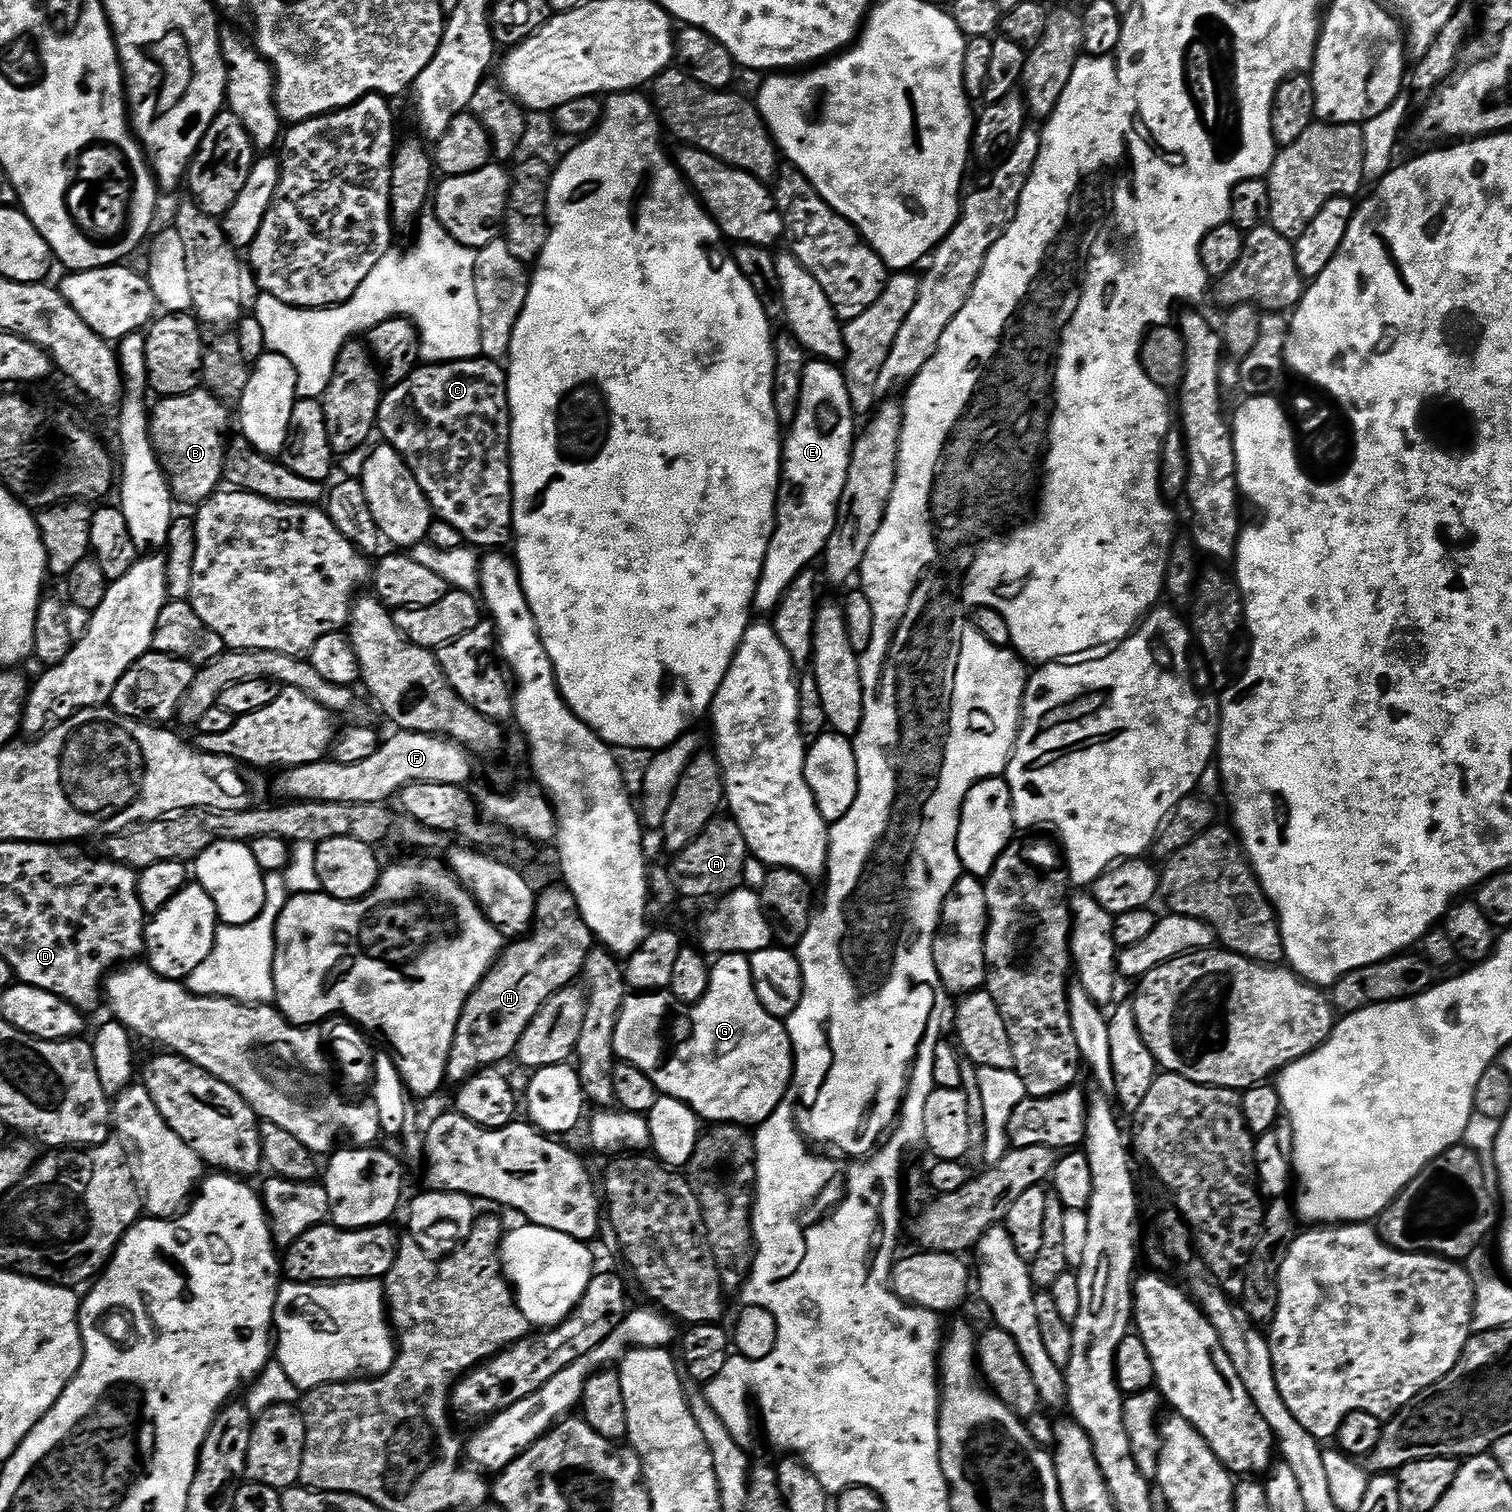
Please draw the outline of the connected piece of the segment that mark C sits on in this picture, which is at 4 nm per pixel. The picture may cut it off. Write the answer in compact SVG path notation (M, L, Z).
M477 358L475 360L447 360L444 364L421 363L415 367L412 373L405 378L400 385L391 385L381 395L380 409L376 415L376 426L383 443L390 445L394 450L398 450L400 457L406 462L406 466L414 474L418 486L426 494L430 502L433 513L439 519L445 520L458 534L462 534L465 545L473 549L503 549L504 543L509 543L512 532L512 415L508 409L508 374L507 371L497 361Z

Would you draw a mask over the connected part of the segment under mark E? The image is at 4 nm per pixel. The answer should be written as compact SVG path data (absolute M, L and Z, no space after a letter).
M809 359L802 374L798 414L787 429L782 444L782 479L776 499L776 529L768 539L766 562L752 599L757 613L775 613L786 590L800 572L819 561L830 534L836 529L838 502L850 470L852 444L858 435L858 420L850 406L843 371L837 365Z

